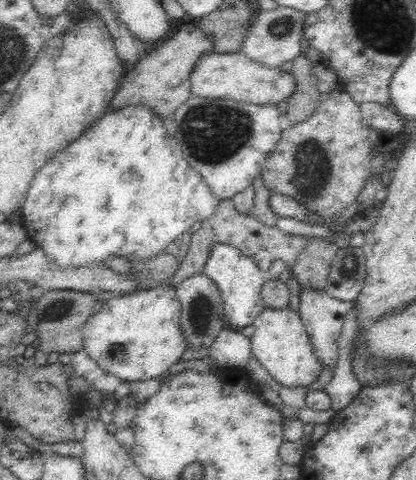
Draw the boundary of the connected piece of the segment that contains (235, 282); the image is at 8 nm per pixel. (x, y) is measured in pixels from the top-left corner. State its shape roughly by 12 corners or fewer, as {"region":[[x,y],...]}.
{"region":[[214,243],[202,273],[216,282],[232,330],[267,308],[252,258]]}

